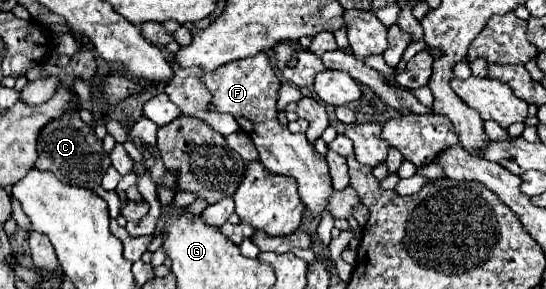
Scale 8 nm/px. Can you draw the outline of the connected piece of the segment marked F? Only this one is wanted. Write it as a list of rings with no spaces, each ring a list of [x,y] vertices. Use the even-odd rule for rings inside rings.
[[[260,52],[252,58],[234,60],[232,64],[224,64],[224,68],[204,74],[202,82],[210,90],[212,104],[216,106],[216,110],[232,114],[236,118],[240,130],[248,132],[248,136],[254,140],[264,168],[274,174],[292,176],[298,182],[300,200],[304,202],[304,206],[312,218],[316,218],[328,210],[328,212],[332,212],[334,218],[348,218],[350,214],[354,214],[360,226],[366,224],[368,210],[360,204],[356,192],[352,192],[350,186],[342,192],[336,192],[332,188],[332,178],[328,172],[326,158],[322,158],[314,150],[314,146],[308,144],[304,134],[292,134],[292,132],[288,132],[286,126],[282,126],[278,122],[276,100],[278,100],[280,80],[276,78],[274,68],[270,66],[270,60],[264,52]]]

